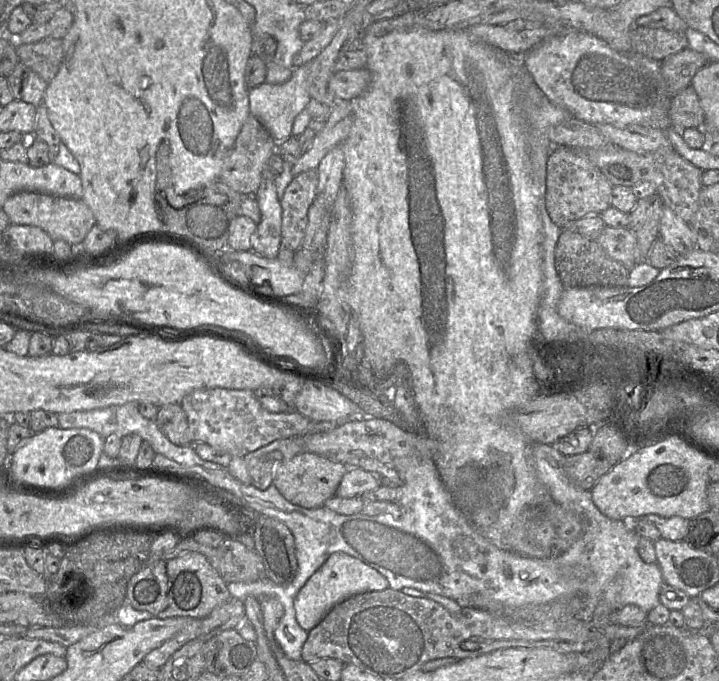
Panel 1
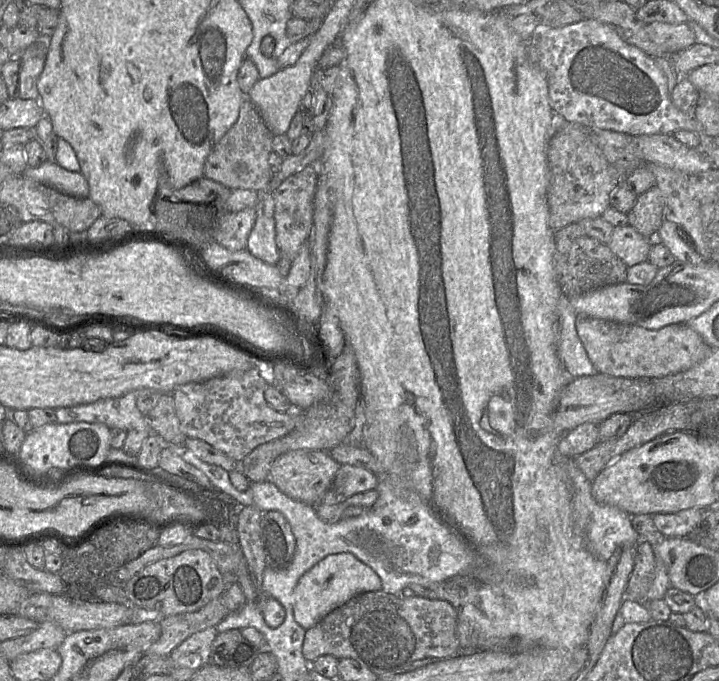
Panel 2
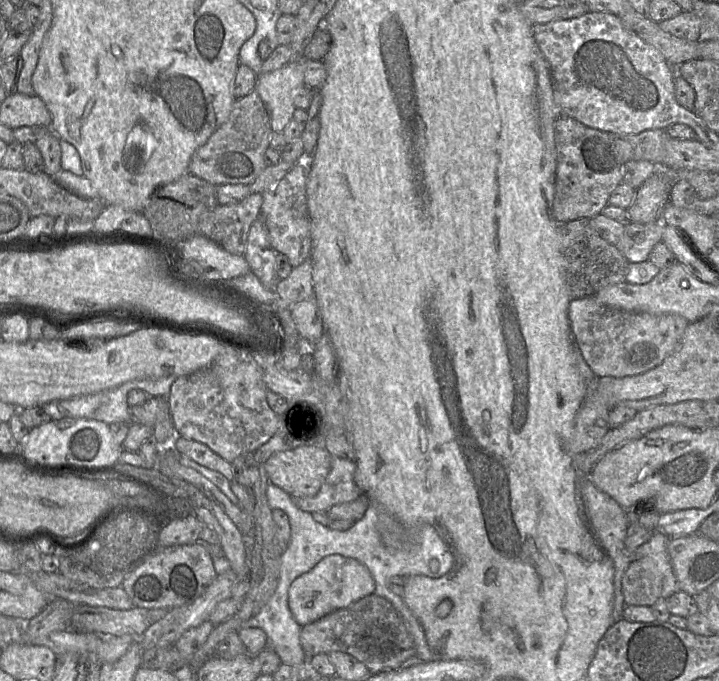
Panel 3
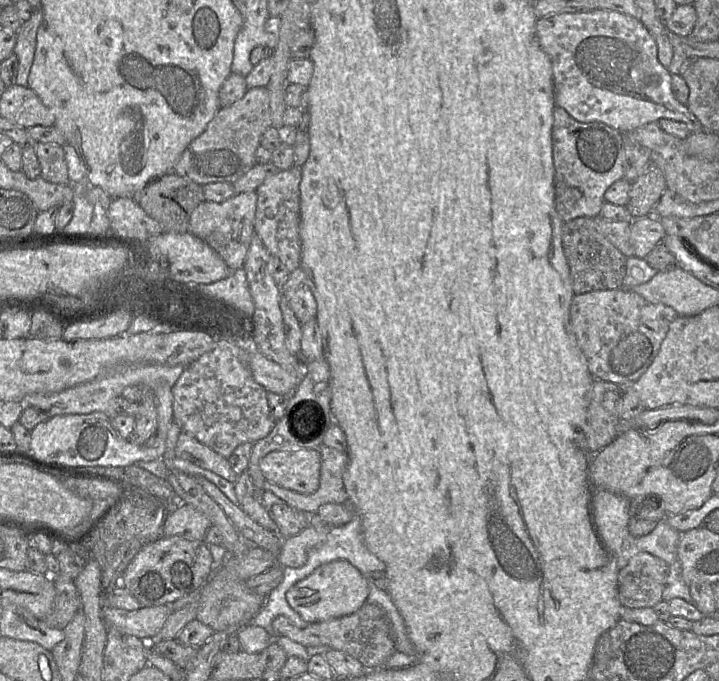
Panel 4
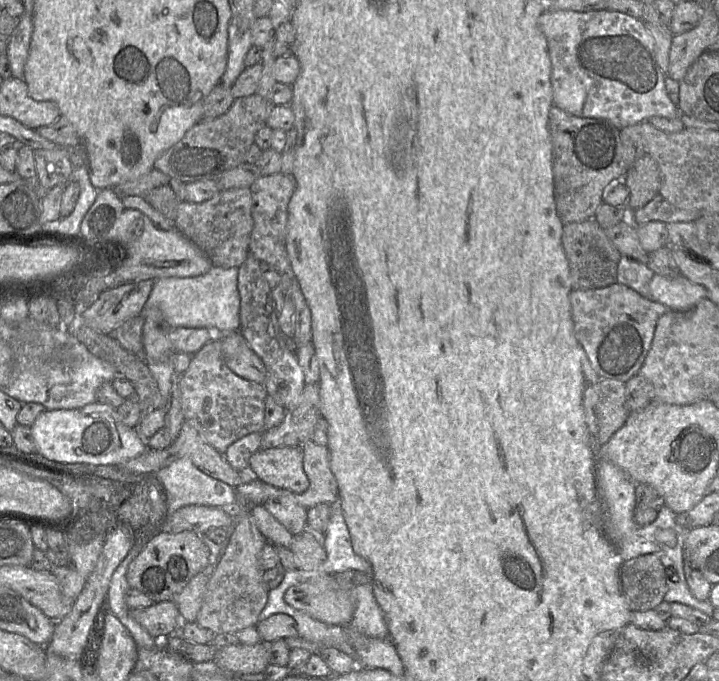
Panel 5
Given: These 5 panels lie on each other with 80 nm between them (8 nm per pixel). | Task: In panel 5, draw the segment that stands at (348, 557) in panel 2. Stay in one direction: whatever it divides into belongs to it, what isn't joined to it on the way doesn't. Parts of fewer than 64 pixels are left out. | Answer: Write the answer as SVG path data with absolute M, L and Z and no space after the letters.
M316 574L309 580L288 588L284 594L284 601L326 624L347 626L354 613L353 588L351 574Z

